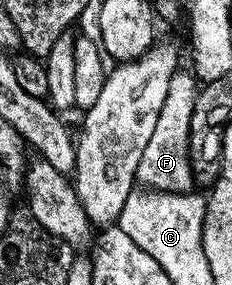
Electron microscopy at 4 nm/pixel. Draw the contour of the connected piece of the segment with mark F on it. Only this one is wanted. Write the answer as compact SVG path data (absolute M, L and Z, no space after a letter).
M176 71L169 83L169 95L161 103L161 115L157 115L157 128L145 146L141 163L137 163L136 182L142 188L156 189L158 193L190 193L195 180L189 163L189 127L193 119L193 107L197 96L197 78L194 72Z

